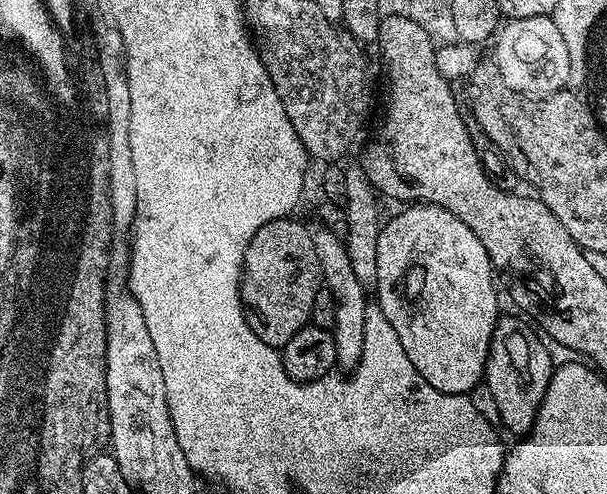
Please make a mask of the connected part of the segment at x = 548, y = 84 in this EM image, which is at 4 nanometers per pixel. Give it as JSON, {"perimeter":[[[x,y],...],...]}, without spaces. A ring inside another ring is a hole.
{"perimeter":[[[534,16],[506,21],[494,37],[493,59],[505,86],[526,96],[542,98],[568,87],[569,50],[565,38],[561,38],[561,24],[551,16]],[[556,20],[556,21],[555,21]]]}

